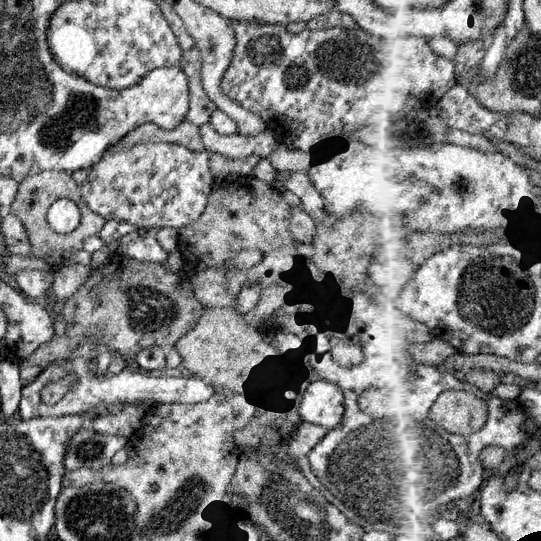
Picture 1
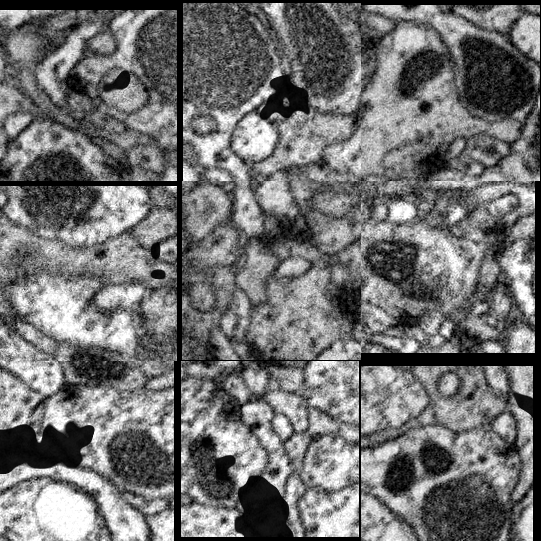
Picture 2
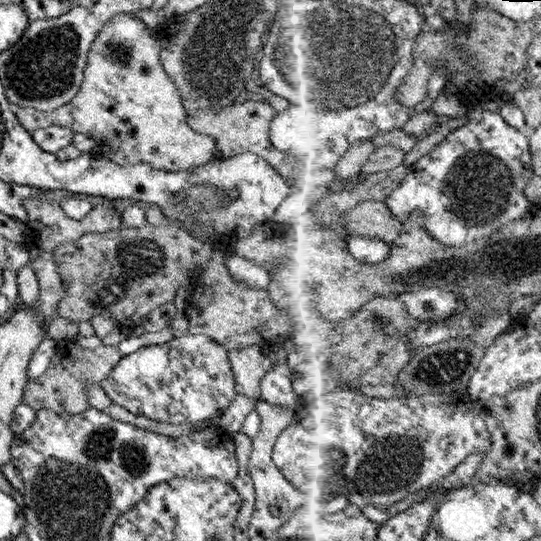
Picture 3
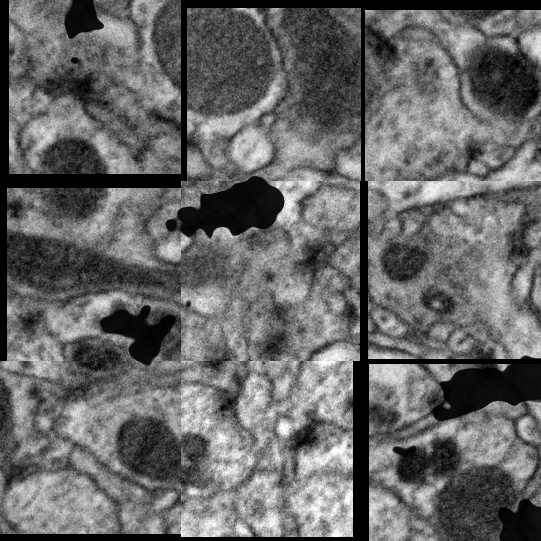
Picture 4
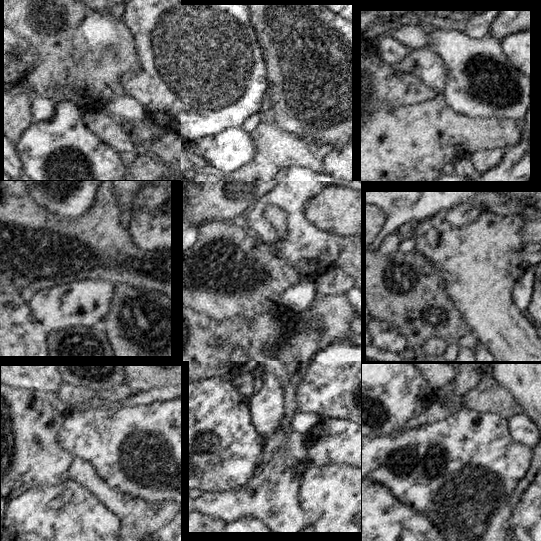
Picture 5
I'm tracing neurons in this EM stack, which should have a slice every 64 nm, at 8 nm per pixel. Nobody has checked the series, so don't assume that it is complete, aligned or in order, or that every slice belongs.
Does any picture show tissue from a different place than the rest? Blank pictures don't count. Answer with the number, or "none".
none

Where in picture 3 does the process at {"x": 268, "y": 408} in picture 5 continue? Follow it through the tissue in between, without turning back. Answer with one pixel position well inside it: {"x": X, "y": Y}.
{"x": 275, "y": 385}

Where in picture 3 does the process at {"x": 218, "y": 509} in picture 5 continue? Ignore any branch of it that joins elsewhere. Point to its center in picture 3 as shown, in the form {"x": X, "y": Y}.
{"x": 274, "y": 499}

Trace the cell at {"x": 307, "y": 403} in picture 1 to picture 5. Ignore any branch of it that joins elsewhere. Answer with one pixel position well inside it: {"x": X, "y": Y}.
{"x": 233, "y": 149}

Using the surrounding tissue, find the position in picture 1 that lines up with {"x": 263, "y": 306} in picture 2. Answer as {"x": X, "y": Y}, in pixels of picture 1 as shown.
{"x": 270, "y": 238}

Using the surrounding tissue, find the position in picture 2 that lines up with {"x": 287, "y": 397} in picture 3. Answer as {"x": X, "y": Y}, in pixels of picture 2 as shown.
{"x": 251, "y": 400}

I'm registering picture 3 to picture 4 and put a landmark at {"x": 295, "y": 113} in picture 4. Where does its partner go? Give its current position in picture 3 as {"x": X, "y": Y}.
{"x": 251, "y": 99}

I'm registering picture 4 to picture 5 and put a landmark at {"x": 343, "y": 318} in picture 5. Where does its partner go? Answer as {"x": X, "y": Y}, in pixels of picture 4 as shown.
{"x": 339, "y": 319}

